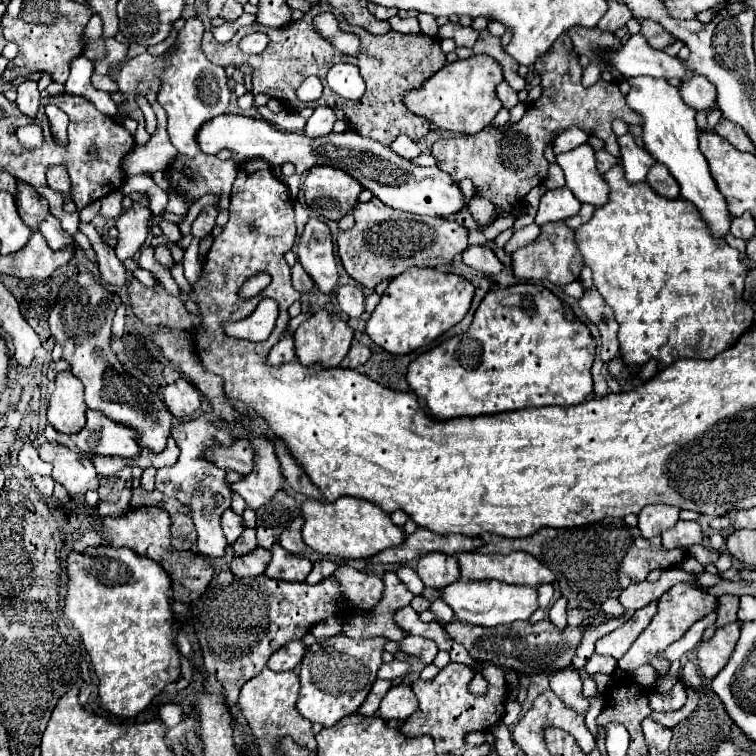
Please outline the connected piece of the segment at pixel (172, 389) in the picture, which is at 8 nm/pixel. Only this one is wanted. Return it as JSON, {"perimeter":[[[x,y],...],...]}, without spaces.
{"perimeter":[[[180,378],[174,384],[164,388],[162,400],[168,406],[172,416],[188,418],[200,408],[202,396],[200,396],[200,392],[196,388],[192,388],[192,384],[188,384],[184,378]]]}

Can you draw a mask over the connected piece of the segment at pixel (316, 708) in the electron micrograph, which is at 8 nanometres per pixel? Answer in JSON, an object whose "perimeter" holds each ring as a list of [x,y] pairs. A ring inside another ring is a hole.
{"perimeter":[[[344,634],[324,638],[308,646],[306,656],[300,664],[300,698],[298,698],[298,712],[310,720],[318,722],[324,728],[334,726],[348,714],[358,712],[360,704],[368,696],[376,672],[382,664],[382,646],[386,644],[384,638],[374,640],[352,640]]]}

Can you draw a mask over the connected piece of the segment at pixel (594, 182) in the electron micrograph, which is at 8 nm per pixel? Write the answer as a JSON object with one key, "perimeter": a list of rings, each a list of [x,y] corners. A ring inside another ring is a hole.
{"perimeter":[[[582,144],[570,152],[558,154],[556,164],[564,170],[566,186],[586,204],[602,206],[608,202],[608,184],[596,170],[596,158],[590,144]]]}

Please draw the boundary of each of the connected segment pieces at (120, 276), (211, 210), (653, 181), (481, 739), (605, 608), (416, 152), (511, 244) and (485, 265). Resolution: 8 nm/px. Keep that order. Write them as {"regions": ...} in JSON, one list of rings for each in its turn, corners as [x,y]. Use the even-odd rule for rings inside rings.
{"regions":[[[[88,222],[88,224],[82,224],[78,226],[80,232],[84,232],[96,252],[96,258],[98,258],[98,270],[100,270],[100,276],[104,278],[106,284],[112,284],[112,286],[126,286],[128,282],[128,272],[124,270],[122,262],[118,260],[116,252],[112,246],[108,246],[104,240],[102,240],[102,234]]],[[[206,206],[200,216],[196,218],[196,222],[192,224],[192,236],[204,238],[212,232],[214,224],[216,224],[216,216],[218,216],[218,208],[216,206]]],[[[656,162],[648,176],[646,176],[646,182],[654,188],[654,192],[658,192],[660,196],[666,196],[666,198],[678,198],[680,196],[680,188],[676,184],[676,180],[672,178],[672,174],[668,172],[668,168],[664,168],[664,164]]],[[[486,730],[486,732],[472,732],[472,734],[466,736],[466,746],[468,746],[468,748],[480,746],[480,744],[494,744],[490,730]]],[[[610,598],[610,600],[606,600],[604,604],[602,604],[602,614],[606,614],[606,616],[612,616],[612,618],[618,618],[618,616],[624,616],[626,614],[626,610],[622,608],[622,604],[616,600],[616,598]]],[[[398,136],[398,138],[390,144],[390,148],[392,148],[396,154],[400,154],[402,158],[418,158],[418,156],[422,154],[422,150],[418,148],[418,144],[416,144],[414,140],[410,140],[408,136]]],[[[530,224],[530,226],[522,228],[522,230],[516,230],[514,236],[508,240],[508,244],[506,244],[504,250],[506,250],[508,254],[512,254],[512,252],[516,252],[516,250],[522,248],[522,246],[532,244],[532,242],[538,238],[538,234],[540,234],[540,226],[538,226],[538,224]]],[[[468,246],[462,254],[462,262],[482,274],[498,274],[504,268],[488,246]]]]}

